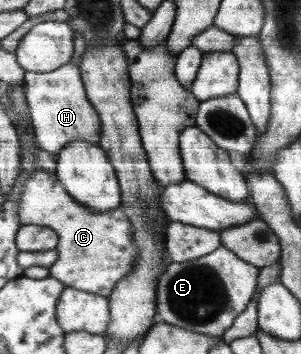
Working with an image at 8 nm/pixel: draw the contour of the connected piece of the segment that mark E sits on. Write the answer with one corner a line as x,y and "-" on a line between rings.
219,247
199,259
183,263
172,262
169,270
160,277
158,284
158,317
156,321
170,323
195,333
221,337
233,327
234,321
246,311
250,301
254,299
259,284
259,273
261,273
261,269
258,266
243,261
243,258
226,247

